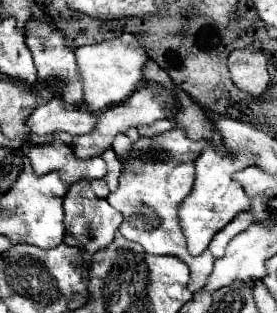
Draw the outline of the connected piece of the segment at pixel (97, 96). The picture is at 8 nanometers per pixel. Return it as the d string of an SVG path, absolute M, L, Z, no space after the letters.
M123 34L93 46L79 46L75 54L79 72L83 76L83 100L93 112L125 102L143 84L143 68L149 56L133 34Z

